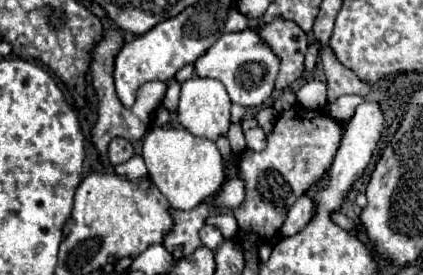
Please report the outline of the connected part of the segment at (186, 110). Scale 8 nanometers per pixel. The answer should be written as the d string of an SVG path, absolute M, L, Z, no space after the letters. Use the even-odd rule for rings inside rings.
M191 78L181 84L181 100L177 108L179 122L193 132L195 136L209 136L209 140L217 140L217 136L227 134L231 126L231 100L227 96L225 86L215 78Z

